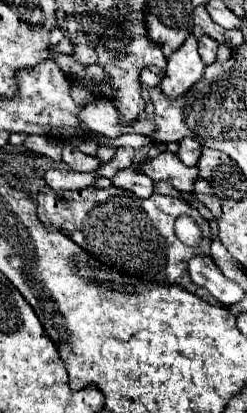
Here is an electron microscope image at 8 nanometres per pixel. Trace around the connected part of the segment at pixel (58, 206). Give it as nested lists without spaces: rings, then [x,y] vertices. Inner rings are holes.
[[[42,187],[38,193],[38,219],[44,225],[64,233],[86,253],[98,259],[102,265],[132,275],[144,283],[180,285],[186,291],[202,297],[212,305],[222,305],[218,299],[192,283],[188,275],[188,261],[196,255],[210,255],[210,227],[198,217],[204,231],[204,241],[198,247],[186,247],[174,233],[174,215],[164,213],[152,199],[138,199],[124,189],[82,189],[82,191],[54,191]]]

